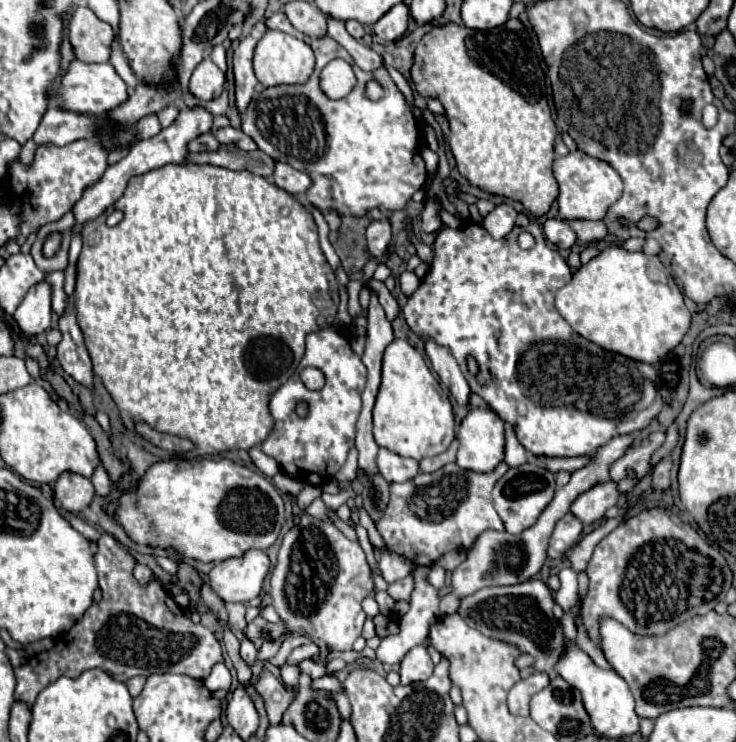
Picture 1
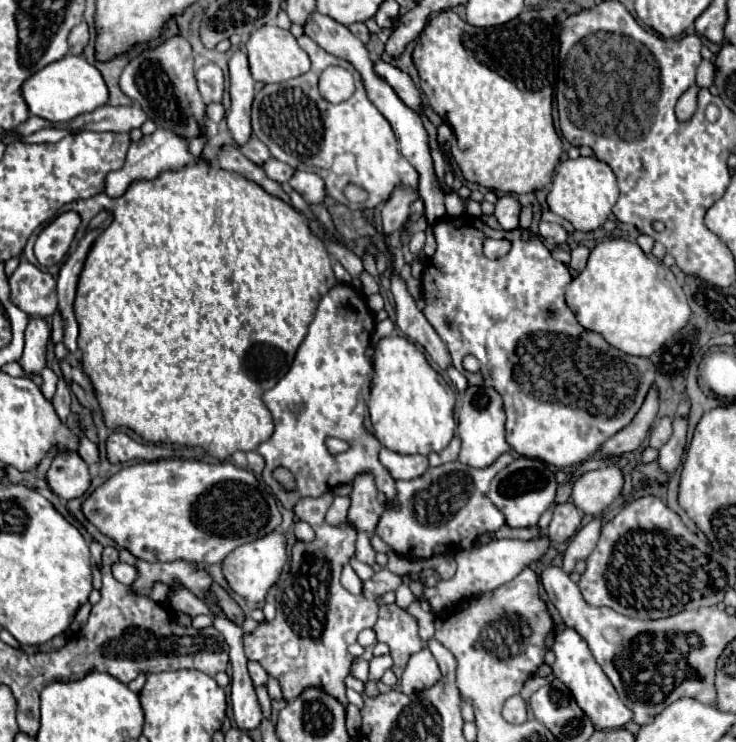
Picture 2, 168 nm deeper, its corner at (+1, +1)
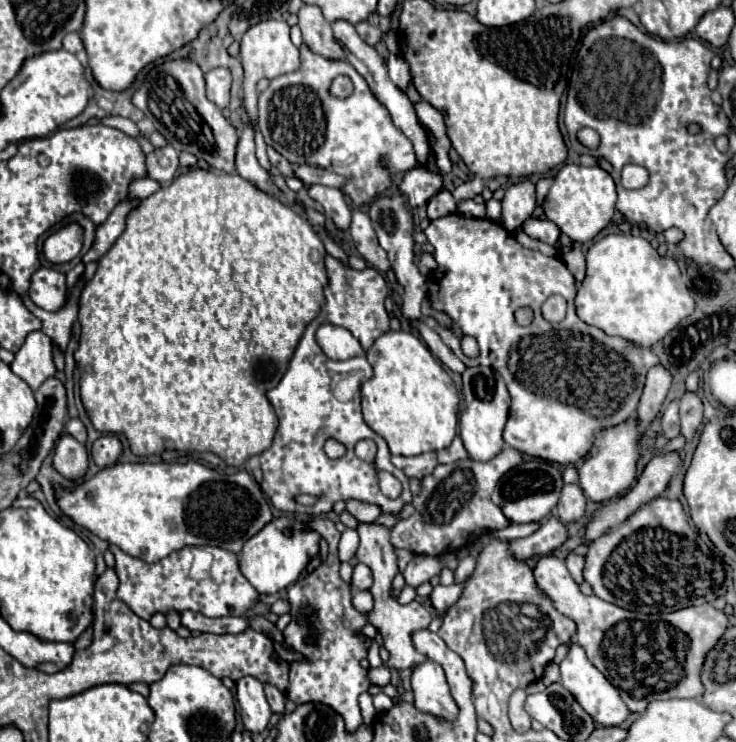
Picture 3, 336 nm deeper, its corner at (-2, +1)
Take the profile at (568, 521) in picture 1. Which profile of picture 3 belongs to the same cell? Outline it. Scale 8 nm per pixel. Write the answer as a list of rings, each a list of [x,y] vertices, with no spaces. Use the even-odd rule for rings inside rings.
[[[564,485],[562,497],[556,505],[556,513],[560,521],[564,523],[578,521],[580,517],[584,517],[584,509],[586,509],[586,497],[580,485]]]

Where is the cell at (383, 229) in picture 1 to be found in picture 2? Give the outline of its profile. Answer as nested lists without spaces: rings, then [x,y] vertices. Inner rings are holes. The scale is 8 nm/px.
[[[395,189],[393,197],[385,203],[381,211],[381,221],[383,221],[383,233],[393,233],[399,231],[407,219],[409,219],[409,205],[411,201],[417,199],[417,193],[409,189]]]

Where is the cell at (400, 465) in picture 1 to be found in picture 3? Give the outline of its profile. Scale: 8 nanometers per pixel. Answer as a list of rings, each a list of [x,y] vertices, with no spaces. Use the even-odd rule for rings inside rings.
[[[434,451],[416,455],[416,457],[392,457],[392,463],[398,469],[402,469],[408,477],[418,477],[418,479],[426,477],[428,473],[432,473],[434,467],[438,465]]]

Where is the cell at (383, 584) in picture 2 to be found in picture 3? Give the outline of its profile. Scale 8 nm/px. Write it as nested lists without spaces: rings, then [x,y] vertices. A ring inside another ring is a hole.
[[[358,563],[358,565],[354,567],[350,587],[352,587],[352,589],[370,589],[370,587],[372,587],[372,571],[370,571],[364,563]]]

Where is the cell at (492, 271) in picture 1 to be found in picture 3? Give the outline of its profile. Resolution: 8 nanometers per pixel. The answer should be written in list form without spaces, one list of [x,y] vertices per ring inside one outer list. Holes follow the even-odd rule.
[[[452,213],[430,221],[424,233],[434,245],[434,259],[438,263],[436,271],[428,277],[428,299],[432,303],[432,309],[452,317],[454,327],[440,327],[440,323],[432,317],[424,321],[442,337],[442,341],[467,367],[484,363],[485,366],[494,367],[504,377],[512,397],[510,417],[504,427],[506,445],[532,457],[560,465],[572,465],[592,449],[592,437],[596,431],[614,427],[634,415],[644,387],[644,377],[652,365],[658,365],[658,357],[650,349],[640,347],[628,339],[608,337],[602,329],[586,325],[576,315],[576,281],[562,259],[546,257],[540,251],[522,247],[508,229],[490,219],[468,219]],[[554,293],[568,299],[568,315],[560,323],[548,323],[540,315],[540,305]],[[526,305],[532,307],[534,321],[530,327],[520,327],[514,321],[514,311]],[[464,335],[476,339],[480,347],[478,357],[468,358],[462,353],[460,341]]]

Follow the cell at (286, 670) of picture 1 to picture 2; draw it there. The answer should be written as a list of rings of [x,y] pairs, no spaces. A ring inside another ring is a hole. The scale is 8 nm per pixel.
[[[323,493],[321,497],[303,497],[295,505],[295,515],[303,521],[307,521],[313,531],[315,539],[305,543],[305,541],[295,541],[291,547],[291,567],[289,573],[283,575],[277,583],[277,593],[275,593],[275,603],[277,603],[277,617],[273,621],[261,621],[255,631],[243,635],[243,645],[245,645],[245,657],[255,659],[263,665],[263,669],[277,677],[281,683],[283,697],[287,701],[295,699],[305,687],[319,685],[323,687],[329,695],[337,697],[343,705],[347,705],[345,697],[345,683],[343,679],[349,675],[349,665],[353,657],[349,655],[347,647],[357,641],[359,631],[373,627],[377,621],[377,603],[365,599],[363,595],[353,595],[341,585],[341,571],[349,563],[349,559],[355,555],[355,539],[357,533],[355,529],[339,529],[333,527],[325,521],[325,513],[333,501],[333,493]]]

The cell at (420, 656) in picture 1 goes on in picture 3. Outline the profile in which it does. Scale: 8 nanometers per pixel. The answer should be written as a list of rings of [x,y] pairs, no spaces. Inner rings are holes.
[[[424,661],[412,671],[412,691],[414,705],[422,713],[430,713],[444,721],[454,721],[458,717],[458,705],[450,695],[444,671],[432,661]]]

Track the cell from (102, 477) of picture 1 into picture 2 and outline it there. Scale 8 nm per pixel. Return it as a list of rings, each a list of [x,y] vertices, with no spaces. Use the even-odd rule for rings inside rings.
[[[81,437],[81,443],[79,443],[79,457],[87,463],[87,465],[93,465],[93,463],[99,463],[99,449],[95,443],[91,443],[87,437]]]

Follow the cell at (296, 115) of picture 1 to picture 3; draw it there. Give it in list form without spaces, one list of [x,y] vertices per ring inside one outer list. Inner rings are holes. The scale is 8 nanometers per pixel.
[[[306,45],[300,47],[300,69],[294,73],[280,75],[270,81],[268,89],[260,93],[258,97],[258,111],[260,111],[260,131],[264,135],[266,145],[274,147],[280,155],[284,155],[290,163],[294,165],[318,165],[324,169],[332,169],[340,175],[346,175],[350,183],[342,189],[350,201],[356,207],[362,207],[364,203],[370,203],[378,193],[386,191],[390,185],[390,175],[398,171],[408,171],[416,167],[416,157],[410,139],[392,123],[392,117],[388,109],[376,99],[376,95],[370,91],[366,79],[350,65],[344,61],[328,61],[324,57],[316,57]],[[336,75],[348,75],[354,83],[354,91],[346,99],[338,99],[330,93],[330,83]],[[316,97],[320,99],[322,105],[322,119],[316,119]],[[386,157],[388,167],[380,169],[378,159]]]

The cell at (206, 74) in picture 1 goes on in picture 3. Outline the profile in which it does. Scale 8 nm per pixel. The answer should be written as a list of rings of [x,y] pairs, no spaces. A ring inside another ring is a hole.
[[[218,67],[212,69],[204,75],[206,79],[206,95],[210,101],[214,101],[220,109],[228,107],[230,103],[230,85],[232,85],[232,75],[228,69]]]

